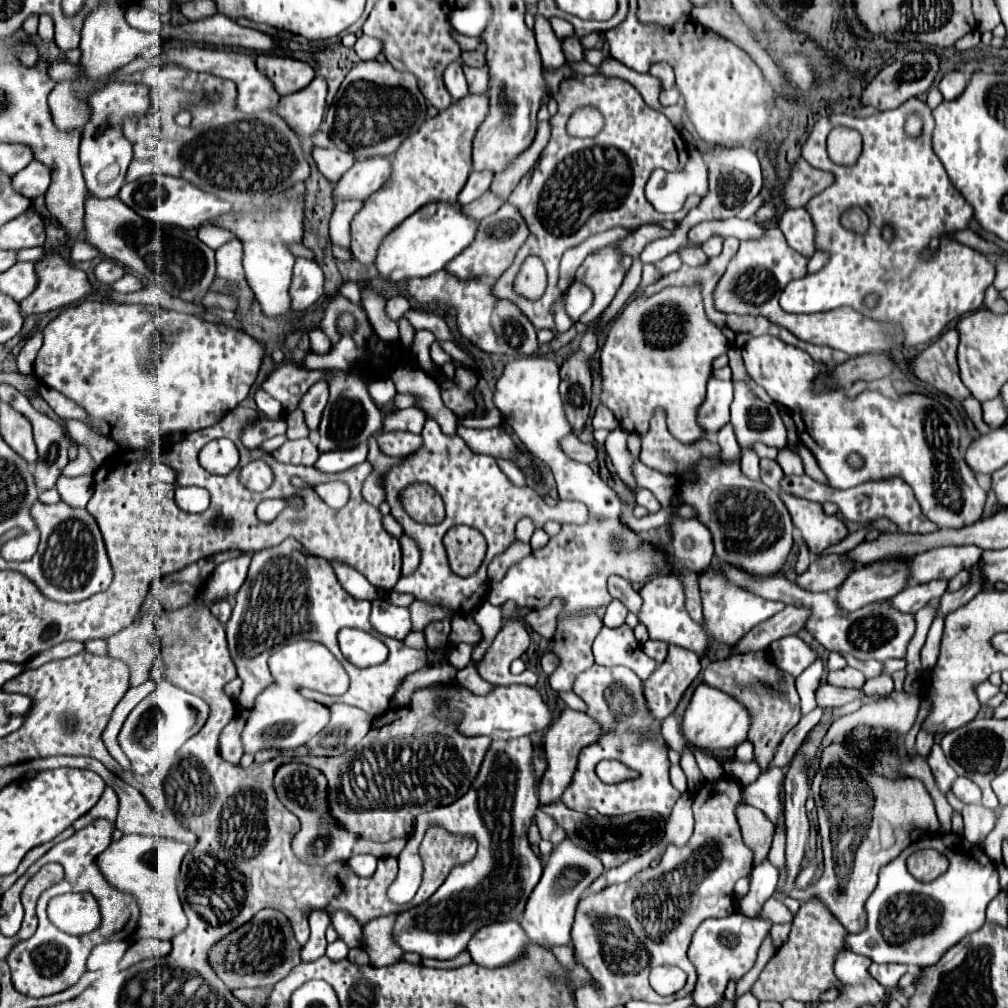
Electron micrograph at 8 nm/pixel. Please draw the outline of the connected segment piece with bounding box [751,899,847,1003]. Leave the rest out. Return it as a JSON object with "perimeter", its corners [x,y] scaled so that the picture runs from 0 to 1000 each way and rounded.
{"perimeter":[[[803,892],[795,896],[791,908],[787,910],[787,920],[781,936],[767,947],[767,951],[755,963],[751,975],[747,977],[747,985],[757,993],[779,993],[791,991],[799,995],[813,993],[814,985],[820,981],[832,981],[832,971],[828,971],[828,947],[832,947],[832,939],[840,939],[836,932],[840,930],[840,922],[824,910],[824,904],[816,902],[813,892]]]}

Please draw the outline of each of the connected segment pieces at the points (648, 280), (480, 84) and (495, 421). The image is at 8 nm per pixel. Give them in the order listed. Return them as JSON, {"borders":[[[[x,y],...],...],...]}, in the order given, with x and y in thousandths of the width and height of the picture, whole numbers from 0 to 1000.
{"borders":[[[[638,263],[638,275],[636,275],[636,283],[634,283],[632,291],[636,291],[642,283],[650,281],[654,275],[656,275],[656,273],[654,273],[654,269],[652,269],[648,263]]],[[[459,66],[463,82],[465,82],[465,92],[477,94],[485,88],[485,72],[481,66]]],[[[487,406],[483,414],[461,414],[461,416],[455,416],[455,422],[461,422],[461,424],[493,424],[495,420],[497,420],[497,414],[495,414],[493,406]]]]}

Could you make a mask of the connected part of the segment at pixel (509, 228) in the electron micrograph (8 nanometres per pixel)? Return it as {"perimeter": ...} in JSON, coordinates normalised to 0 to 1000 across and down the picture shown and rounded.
{"perimeter":[[[501,201],[495,205],[495,209],[491,209],[489,213],[475,219],[475,225],[473,225],[471,237],[467,239],[467,245],[459,247],[447,261],[443,261],[441,269],[459,277],[459,279],[463,279],[463,277],[491,279],[507,263],[513,247],[519,243],[521,237],[523,237],[521,219],[517,217],[517,213],[513,211],[513,207],[509,203]]]}

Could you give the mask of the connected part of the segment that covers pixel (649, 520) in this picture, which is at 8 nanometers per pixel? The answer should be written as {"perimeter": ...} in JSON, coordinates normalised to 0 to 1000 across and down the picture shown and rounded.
{"perimeter":[[[656,505],[656,507],[648,509],[648,511],[638,513],[638,515],[620,513],[620,511],[616,509],[616,511],[614,511],[614,515],[616,515],[616,519],[618,519],[618,521],[624,521],[624,525],[626,525],[626,527],[630,527],[630,529],[642,529],[642,527],[646,527],[646,525],[650,525],[650,523],[662,521],[662,519],[664,519],[664,507]]]}

